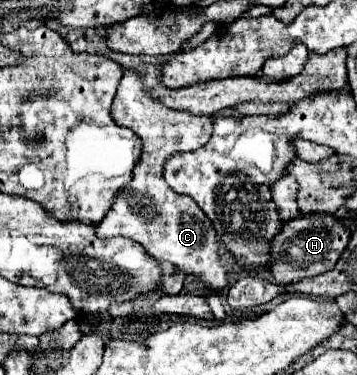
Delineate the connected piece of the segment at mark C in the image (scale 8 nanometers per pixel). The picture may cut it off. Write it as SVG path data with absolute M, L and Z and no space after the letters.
M126 70L112 102L112 118L116 124L128 126L142 138L142 158L134 168L132 182L118 192L116 202L96 226L96 234L100 238L130 238L142 244L152 258L170 262L184 274L192 274L208 290L224 290L230 274L222 266L214 224L192 198L174 192L164 180L164 162L172 154L198 150L208 142L208 136L212 134L212 118L164 106L160 100L150 98L150 92L144 90L142 82L144 76L140 72Z

